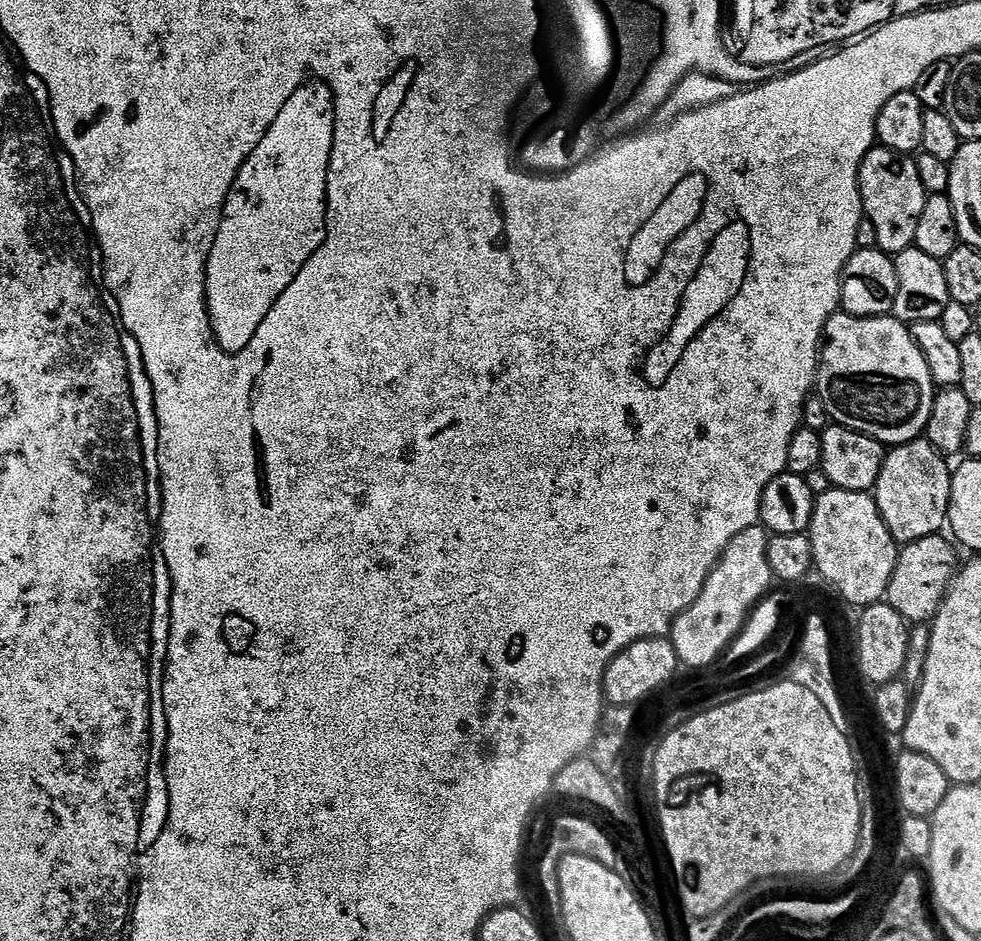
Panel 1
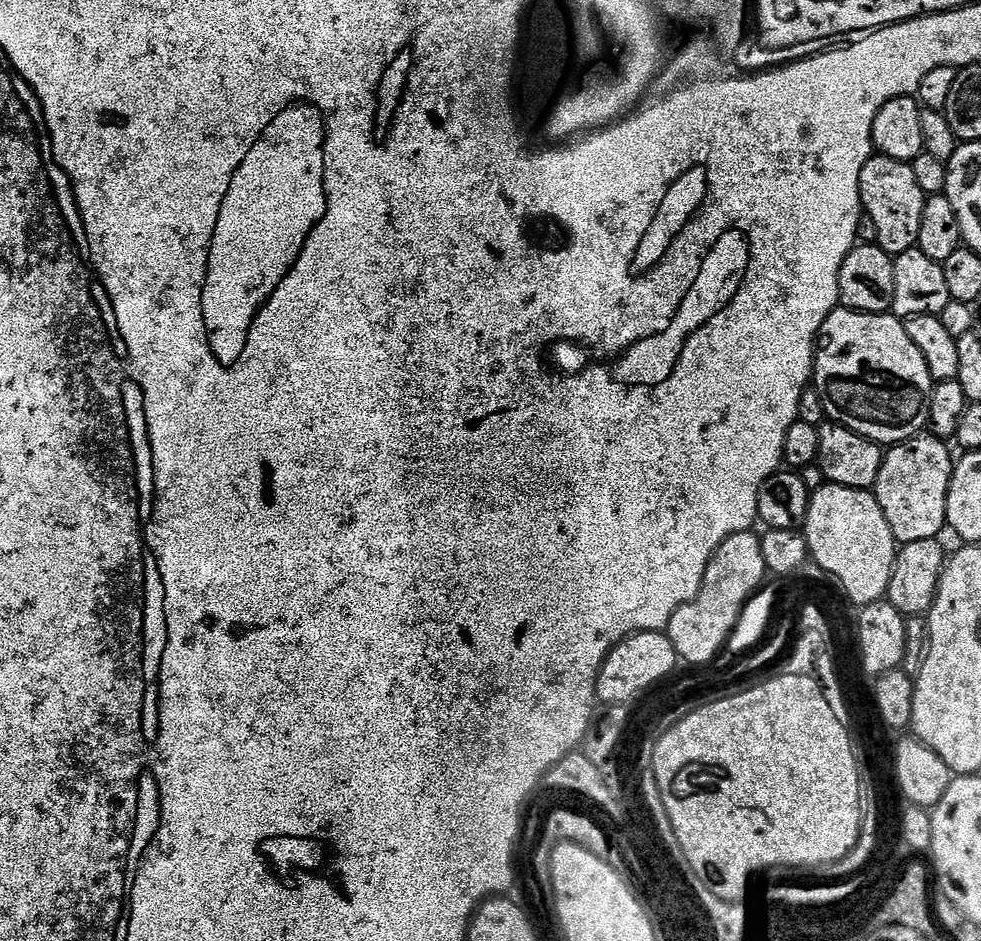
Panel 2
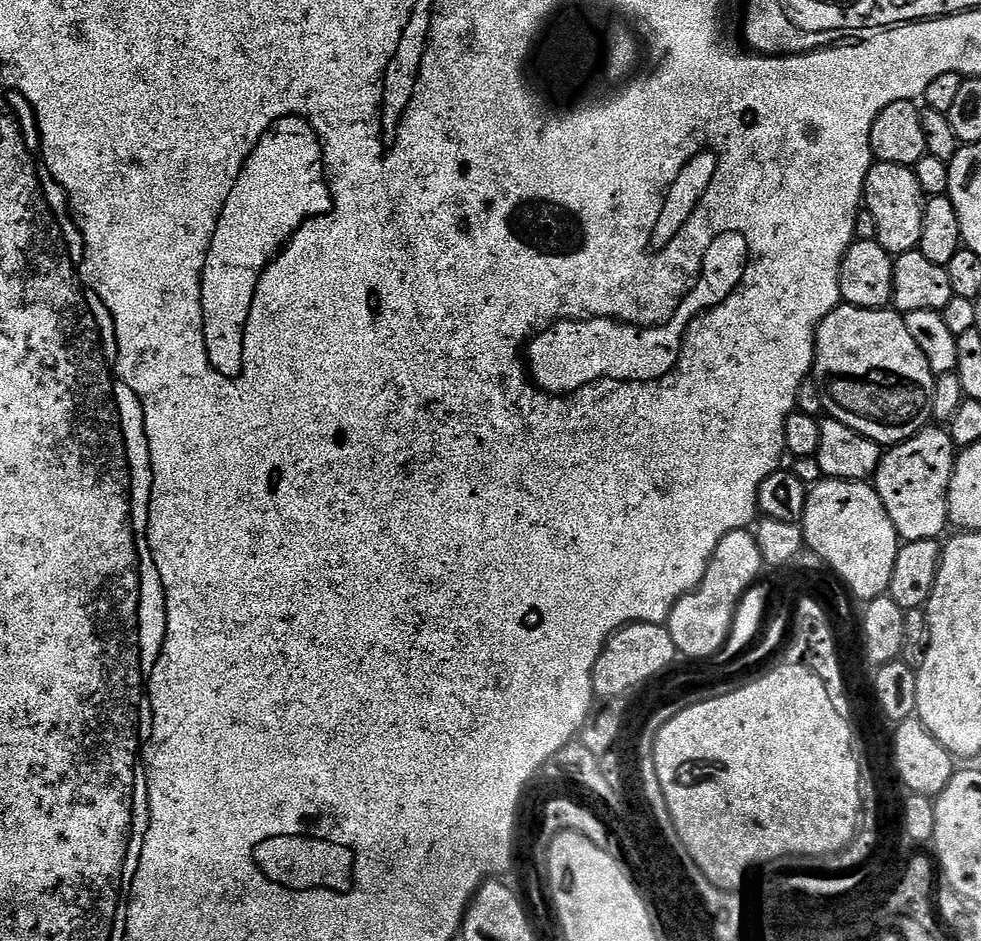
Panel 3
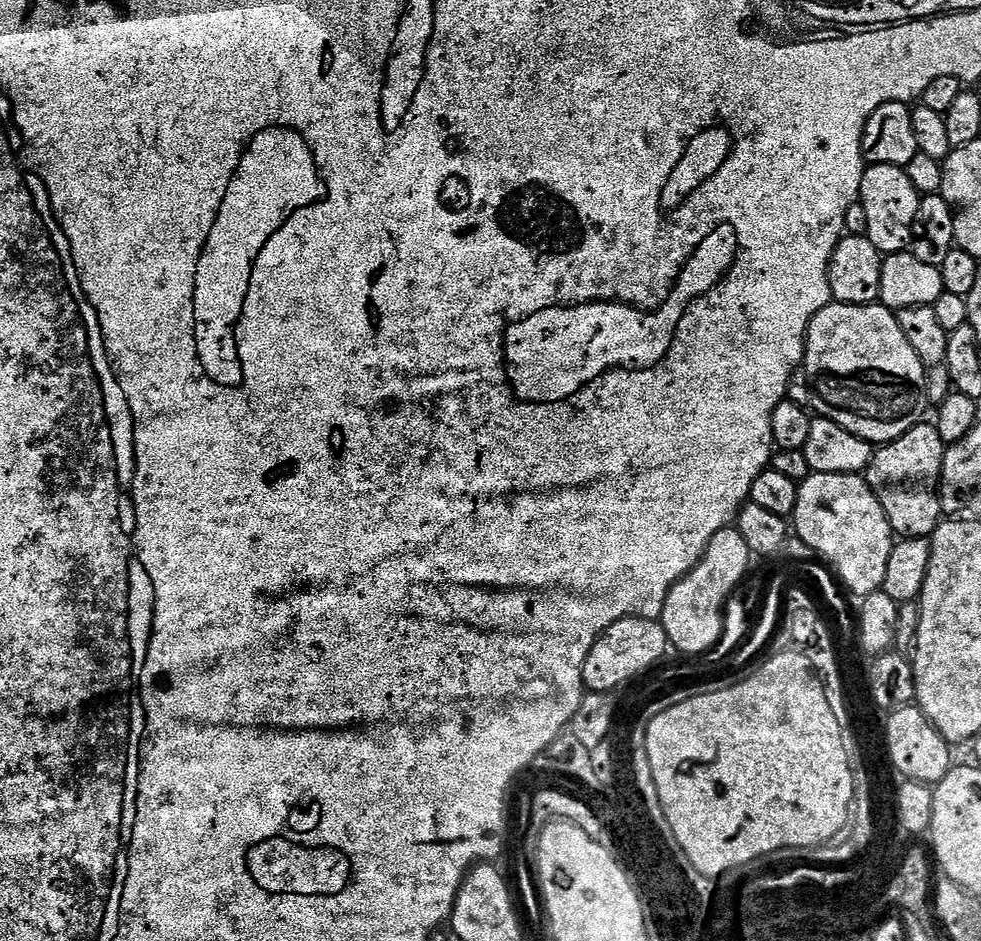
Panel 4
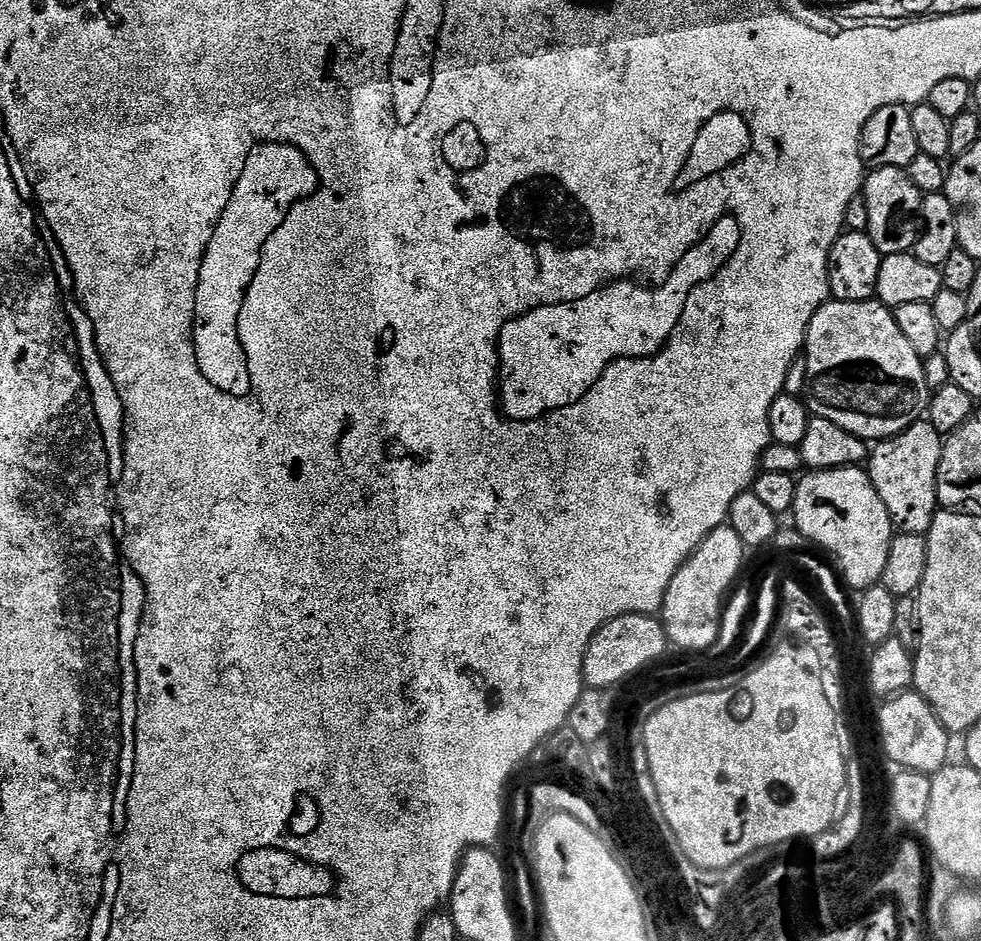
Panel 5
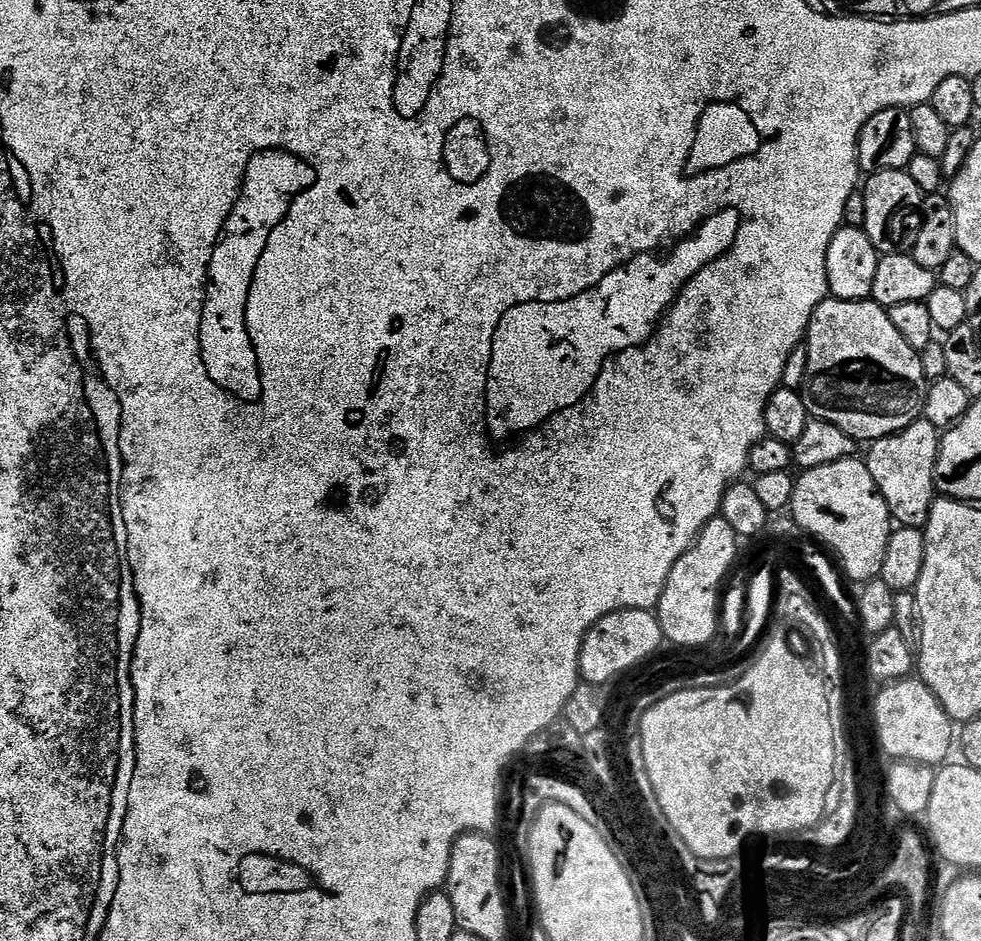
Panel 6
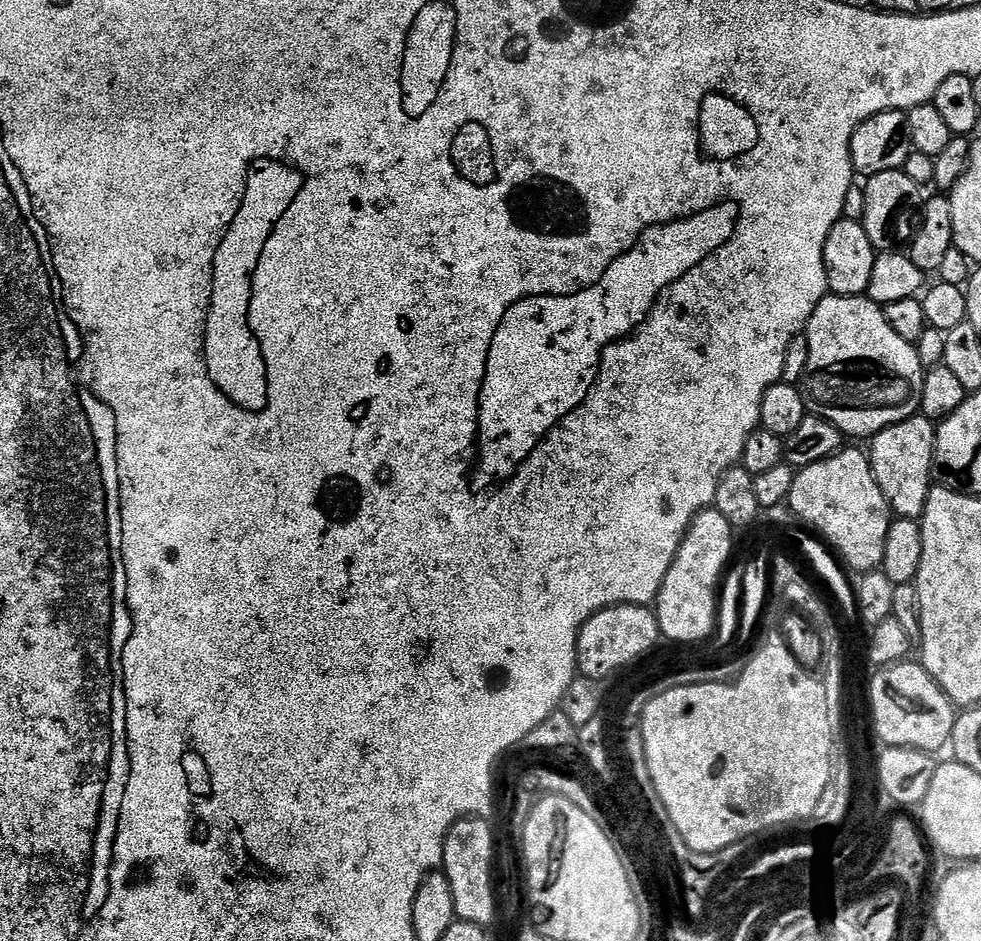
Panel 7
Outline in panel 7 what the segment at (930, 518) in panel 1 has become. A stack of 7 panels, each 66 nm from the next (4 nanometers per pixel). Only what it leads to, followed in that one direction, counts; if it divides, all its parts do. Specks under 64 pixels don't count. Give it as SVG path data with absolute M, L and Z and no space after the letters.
M923 414L906 418L871 437L870 459L878 490L882 490L889 509L901 520L919 521L924 515L928 493L934 487L932 455L935 441L936 424Z

